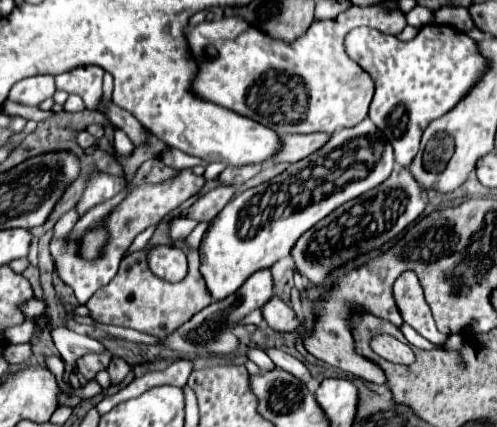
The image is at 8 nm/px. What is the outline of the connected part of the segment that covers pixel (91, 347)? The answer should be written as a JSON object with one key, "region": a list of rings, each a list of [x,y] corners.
{"region":[[[54,327],[52,329],[52,339],[54,339],[54,345],[56,345],[56,349],[60,351],[60,355],[64,359],[64,381],[69,385],[72,365],[76,363],[78,357],[82,357],[86,353],[102,353],[102,351],[106,351],[106,347],[100,341],[96,341],[96,339],[92,339],[88,335],[78,335],[78,333],[74,333],[70,329],[64,329],[64,327]]]}

